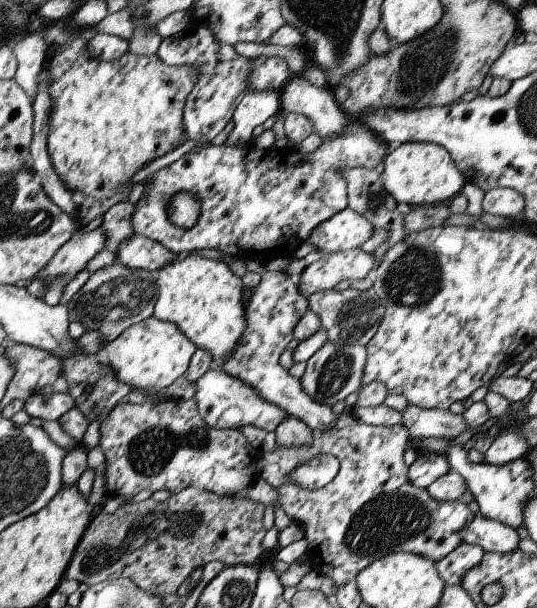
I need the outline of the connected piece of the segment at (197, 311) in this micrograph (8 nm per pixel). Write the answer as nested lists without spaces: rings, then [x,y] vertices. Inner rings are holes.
[[[197,251],[172,260],[162,270],[158,270],[156,278],[158,300],[153,316],[178,326],[197,349],[210,352],[210,369],[223,371],[224,364],[246,330],[242,279],[226,263],[211,257],[211,254]]]

